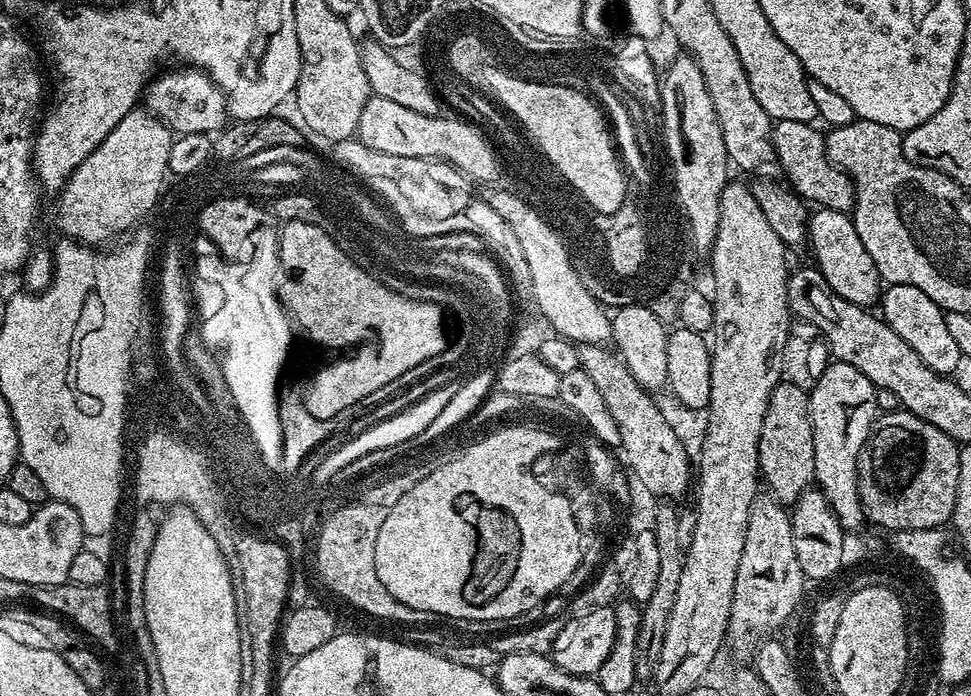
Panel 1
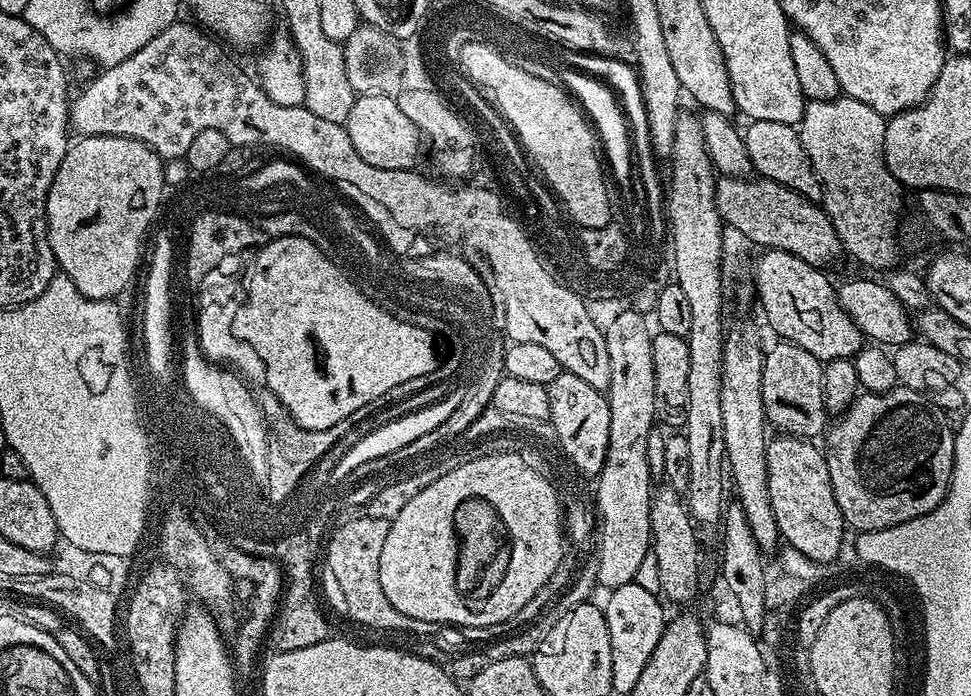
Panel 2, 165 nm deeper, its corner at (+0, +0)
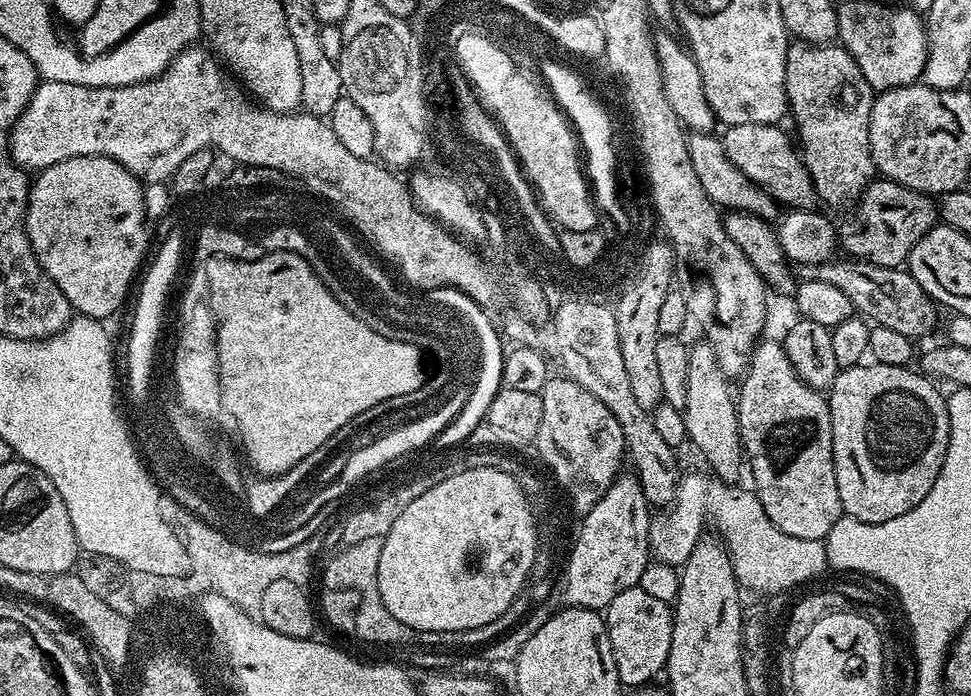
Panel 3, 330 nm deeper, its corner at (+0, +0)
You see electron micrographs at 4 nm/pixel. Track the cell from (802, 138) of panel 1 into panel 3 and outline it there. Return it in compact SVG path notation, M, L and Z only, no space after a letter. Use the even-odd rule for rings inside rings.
M729 124L723 129L724 153L752 184L770 193L777 205L788 210L813 210L818 204L816 187L812 185L804 157L800 155L797 145L782 129L780 124Z

